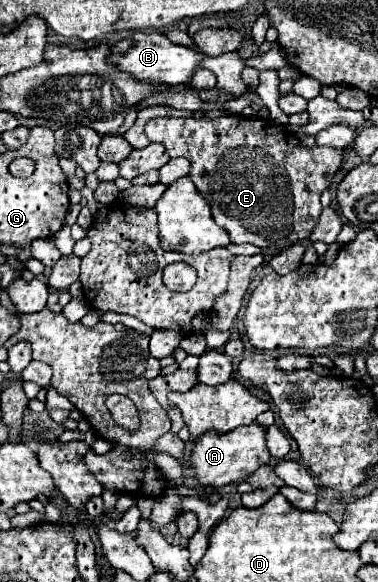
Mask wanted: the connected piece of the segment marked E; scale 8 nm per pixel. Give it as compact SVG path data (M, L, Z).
M217 116L217 118L153 118L147 122L145 126L145 134L151 142L159 142L167 148L169 156L171 158L177 158L177 156L183 156L191 162L191 180L193 184L199 188L199 194L209 202L211 206L211 212L213 212L213 218L215 222L227 230L229 238L233 244L253 244L253 246L259 246L259 248L287 248L303 238L307 238L311 234L311 230L315 228L315 222L319 222L319 214L321 214L321 202L319 202L319 196L321 192L331 184L335 172L339 170L341 162L343 162L343 150L335 150L335 148L325 148L325 146L319 146L319 148L307 148L299 142L299 138L295 134L291 134L285 126L277 126L273 124L271 118L261 118L261 116L255 116L255 118L247 118L247 116Z

